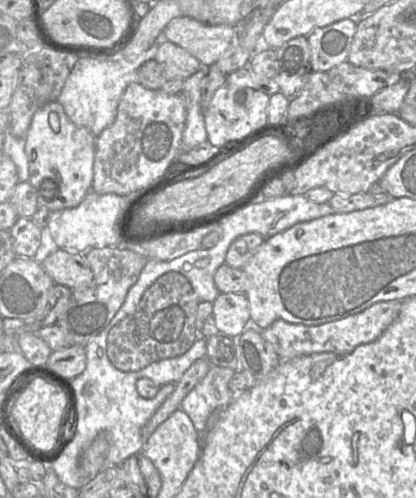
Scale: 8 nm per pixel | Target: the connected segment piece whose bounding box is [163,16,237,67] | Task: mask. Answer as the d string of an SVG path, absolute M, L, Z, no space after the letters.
M180 16L168 23L163 36L198 59L203 67L210 67L237 39L237 27L210 25Z

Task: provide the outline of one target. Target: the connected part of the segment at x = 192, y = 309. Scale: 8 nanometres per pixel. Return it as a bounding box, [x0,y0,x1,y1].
[107,272,199,372]

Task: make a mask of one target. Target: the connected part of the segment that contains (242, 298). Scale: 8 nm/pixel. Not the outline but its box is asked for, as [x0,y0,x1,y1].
[213,293,251,338]

